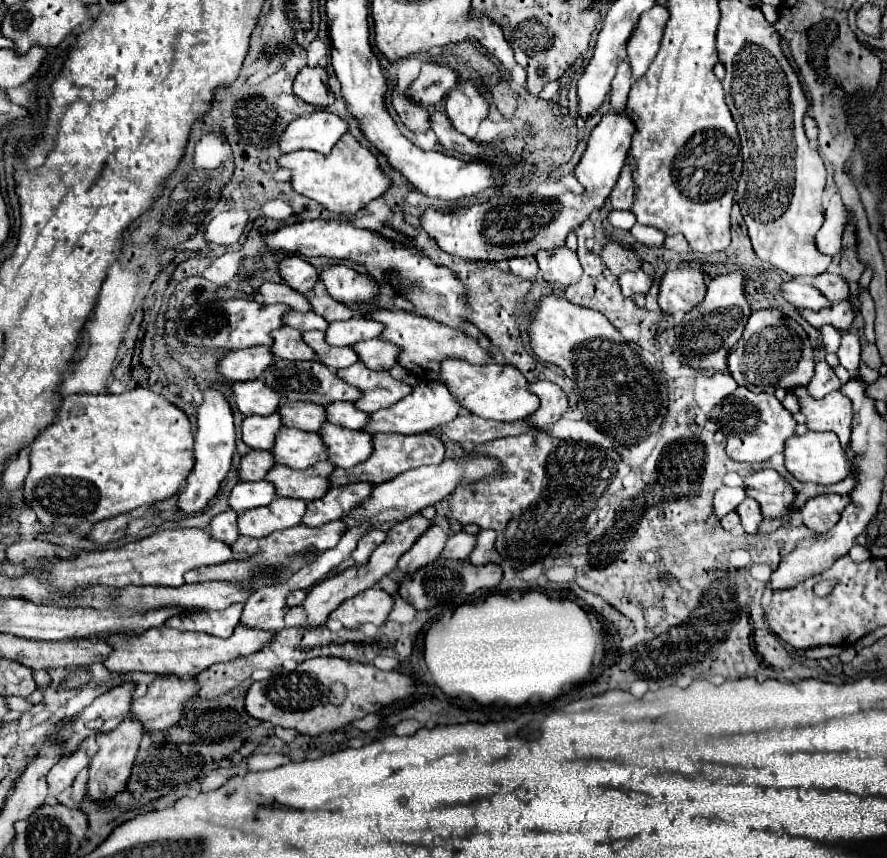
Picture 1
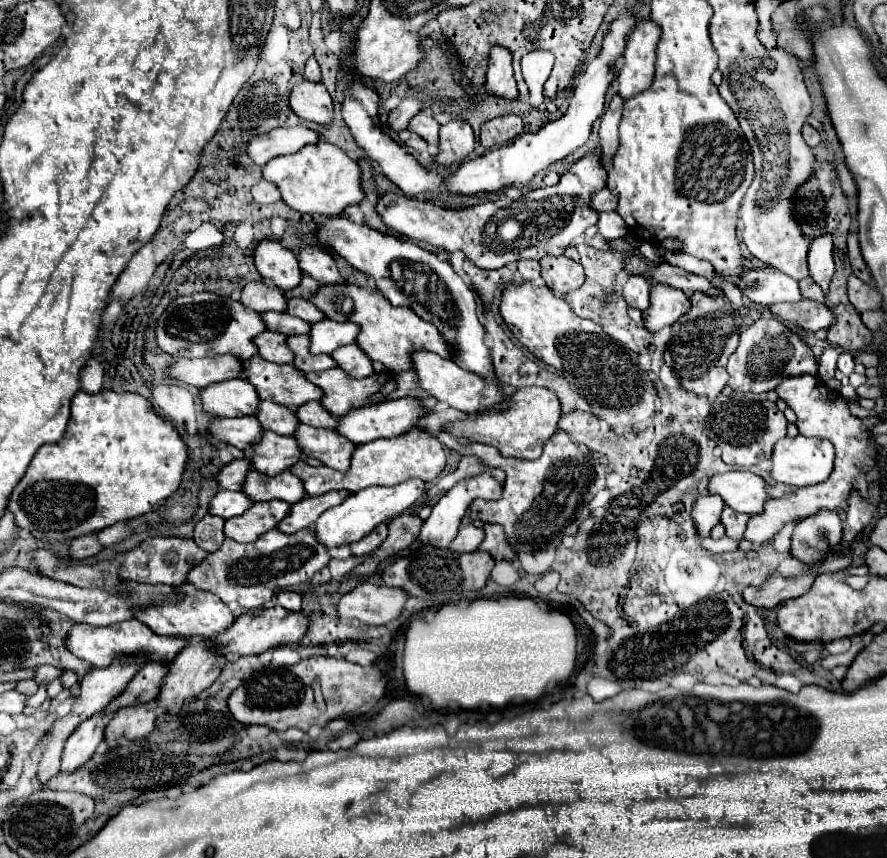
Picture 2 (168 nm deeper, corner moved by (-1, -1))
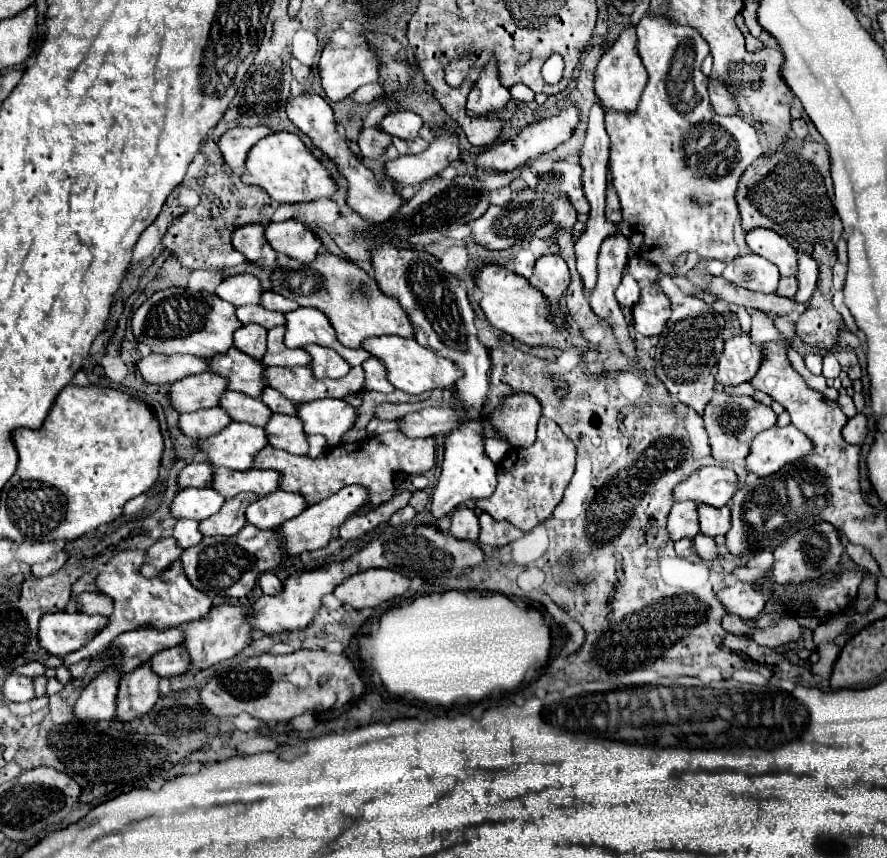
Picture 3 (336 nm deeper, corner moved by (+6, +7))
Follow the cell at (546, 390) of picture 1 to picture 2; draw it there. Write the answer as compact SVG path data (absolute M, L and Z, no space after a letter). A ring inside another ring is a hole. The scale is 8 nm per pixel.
M521 388L511 394L511 404L503 408L503 412L479 412L479 416L469 416L467 420L457 420L455 424L447 424L447 432L455 438L467 438L471 442L481 442L495 446L503 456L535 460L541 456L543 444L557 430L557 420L561 414L561 406L557 394L547 388Z

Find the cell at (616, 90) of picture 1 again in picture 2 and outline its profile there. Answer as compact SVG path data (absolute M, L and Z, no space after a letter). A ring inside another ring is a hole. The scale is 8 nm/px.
M613 96L607 112L601 116L601 126L599 126L599 138L601 138L601 164L605 164L605 170L611 168L613 156L619 148L619 120L623 112L623 98Z

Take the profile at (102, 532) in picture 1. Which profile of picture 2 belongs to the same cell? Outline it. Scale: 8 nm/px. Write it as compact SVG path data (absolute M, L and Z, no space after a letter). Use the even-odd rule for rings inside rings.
M91 534L91 536L79 536L79 538L71 540L69 558L73 558L73 560L85 560L85 558L95 556L99 550L101 550L101 544L95 538L95 534Z

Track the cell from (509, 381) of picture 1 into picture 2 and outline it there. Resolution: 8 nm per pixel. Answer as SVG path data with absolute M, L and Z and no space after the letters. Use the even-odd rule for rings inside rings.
M413 352L413 370L417 374L417 384L429 392L431 396L435 396L441 402L447 402L449 406L463 410L467 414L477 414L485 408L497 406L499 402L503 402L507 398L507 394L503 394L503 390L499 390L495 376L489 378L481 378L475 372L467 372L463 368L459 368L451 358L441 358L439 354L433 352Z

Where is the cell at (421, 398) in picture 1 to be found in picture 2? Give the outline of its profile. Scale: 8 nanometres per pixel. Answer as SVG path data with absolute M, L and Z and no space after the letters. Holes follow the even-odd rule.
M403 398L403 400L393 400L393 402L383 402L383 404L373 404L367 408L353 408L347 412L347 416L339 416L339 428L335 428L341 436L351 440L353 444L367 444L377 438L393 438L417 424L417 420L425 414L425 408L419 406L417 398Z

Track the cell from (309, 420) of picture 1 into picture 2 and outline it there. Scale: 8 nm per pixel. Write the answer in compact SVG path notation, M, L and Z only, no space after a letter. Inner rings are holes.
M261 400L259 408L255 412L255 418L265 430L273 430L277 434L293 434L299 426L299 420L291 408L285 408L281 404L273 404L271 400Z

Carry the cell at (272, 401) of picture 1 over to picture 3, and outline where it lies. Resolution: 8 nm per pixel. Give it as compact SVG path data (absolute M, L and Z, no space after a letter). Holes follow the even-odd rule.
M208 370L174 382L170 388L170 400L178 412L196 412L220 406L220 398L226 390L228 378Z

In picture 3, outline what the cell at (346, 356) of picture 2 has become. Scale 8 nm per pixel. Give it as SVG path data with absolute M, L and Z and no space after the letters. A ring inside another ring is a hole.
M308 344L304 346L304 350L310 352L312 356L312 370L316 378L342 378L348 374L348 370L352 368L336 350L332 348L324 348L318 344Z

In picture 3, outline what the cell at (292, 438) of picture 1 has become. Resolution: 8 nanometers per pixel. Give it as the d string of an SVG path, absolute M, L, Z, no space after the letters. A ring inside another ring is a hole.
M232 422L228 428L224 428L224 432L198 440L198 446L200 450L208 452L208 460L216 466L250 470L258 452L268 446L268 436L260 426Z

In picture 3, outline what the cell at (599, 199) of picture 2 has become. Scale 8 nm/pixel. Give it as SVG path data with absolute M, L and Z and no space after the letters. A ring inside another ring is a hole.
M556 162L554 170L540 178L536 190L548 188L548 192L564 192L578 214L588 214L590 204L582 190L582 168L574 162Z

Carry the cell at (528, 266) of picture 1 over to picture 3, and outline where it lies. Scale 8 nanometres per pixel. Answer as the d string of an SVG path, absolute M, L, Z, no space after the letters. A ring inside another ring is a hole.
M524 248L524 250L520 250L520 252L516 254L516 258L514 258L514 270L516 270L520 276L530 278L530 276L532 276L534 262L536 262L534 254L532 254L530 250L526 250L526 248Z

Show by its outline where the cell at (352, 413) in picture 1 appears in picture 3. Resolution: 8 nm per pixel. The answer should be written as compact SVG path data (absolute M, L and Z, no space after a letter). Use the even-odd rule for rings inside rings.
M274 388L264 390L262 400L264 400L264 404L268 404L268 408L272 408L272 412L290 414L290 416L296 416L296 412L298 412L298 406L292 400L288 400L284 394L274 390Z

